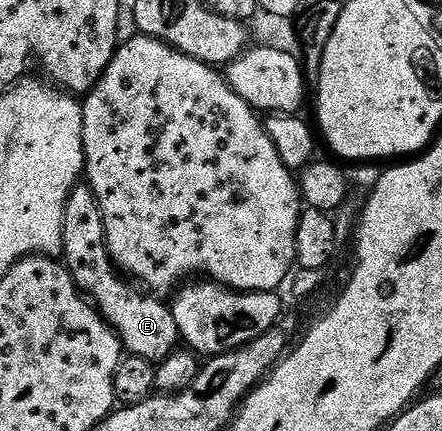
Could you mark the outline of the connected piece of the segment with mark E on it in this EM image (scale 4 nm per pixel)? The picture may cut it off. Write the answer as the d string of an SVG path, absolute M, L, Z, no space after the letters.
M79 183L68 195L62 224L64 264L76 287L92 302L100 316L114 329L123 350L129 355L140 355L155 363L168 359L179 348L182 336L176 327L176 315L161 296L131 283L120 272L110 257L104 235L104 219L89 185Z

